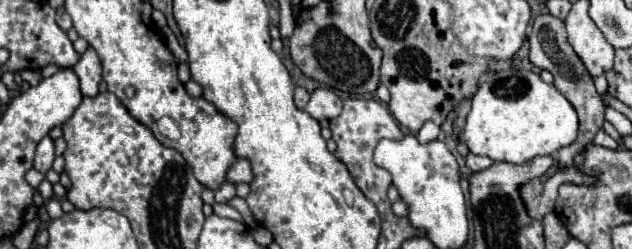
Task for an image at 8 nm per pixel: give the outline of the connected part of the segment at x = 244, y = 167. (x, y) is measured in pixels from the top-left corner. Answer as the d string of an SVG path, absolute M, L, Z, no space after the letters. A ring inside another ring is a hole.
M240 158L232 168L230 168L230 172L228 172L228 180L232 182L232 184L238 184L238 182L252 182L252 178L254 178L254 174L252 174L252 166L250 166L250 162L246 160L246 158Z

